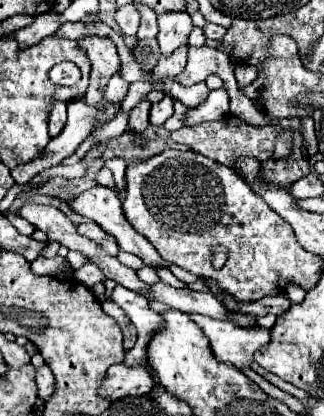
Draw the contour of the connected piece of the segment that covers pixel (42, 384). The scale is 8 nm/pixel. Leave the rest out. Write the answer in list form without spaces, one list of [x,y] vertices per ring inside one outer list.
[[[47,365],[37,368],[37,388],[41,399],[49,399],[55,390],[55,378]]]

